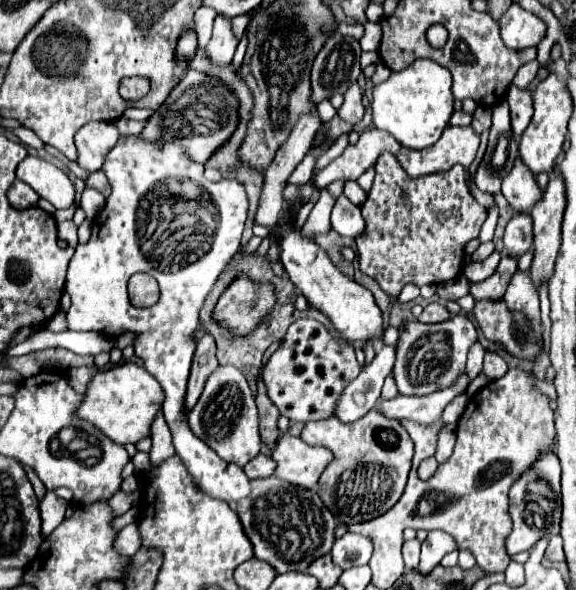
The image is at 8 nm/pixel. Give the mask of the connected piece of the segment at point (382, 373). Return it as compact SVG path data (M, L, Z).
M395 344L379 348L377 356L371 364L367 364L361 374L347 386L343 392L343 398L339 400L339 408L335 410L335 416L339 416L343 422L351 422L367 414L381 396L383 380L393 372L395 364Z

